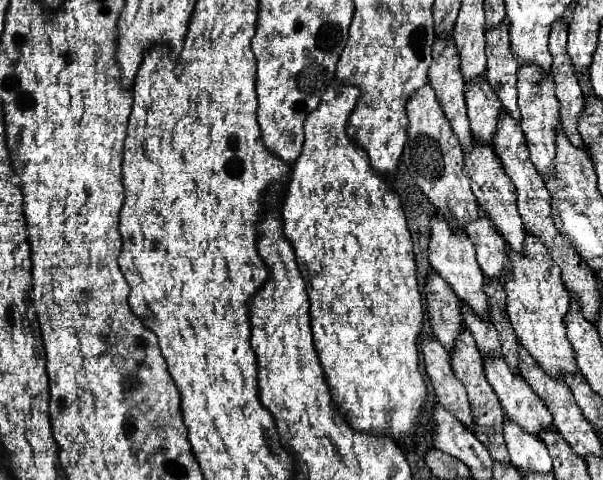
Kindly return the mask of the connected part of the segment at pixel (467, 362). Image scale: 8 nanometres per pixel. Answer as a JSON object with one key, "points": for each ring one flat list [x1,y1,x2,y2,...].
{"points":[[467,328,461,330,461,334,455,340,455,348,451,350,451,370,467,388,467,396,469,396,469,404,471,404,471,412,473,412,471,432,477,436,477,440,481,440,481,444,485,444,485,448,493,456,493,460,507,462,509,454,507,454,507,448,505,448,505,442,503,442,503,408,501,408,499,398,495,396,493,388,489,386,487,378,485,378,483,356,477,352,475,340,473,340,473,336]]}

